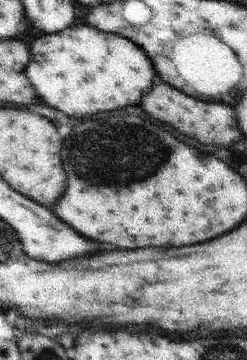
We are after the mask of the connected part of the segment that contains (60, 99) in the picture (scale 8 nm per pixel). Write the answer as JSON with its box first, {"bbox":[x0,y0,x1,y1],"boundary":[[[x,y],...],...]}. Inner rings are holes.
{"bbox":[25,22,159,117],"boundary":[[[81,22],[55,35],[37,37],[30,52],[31,61],[27,64],[25,75],[35,85],[37,93],[41,95],[40,99],[43,99],[41,102],[75,117],[139,105],[143,96],[151,91],[155,82],[159,81],[152,59],[144,49],[139,49],[139,45],[133,43],[133,40],[125,39],[122,35],[115,35],[115,33],[103,33],[97,27]]]}

